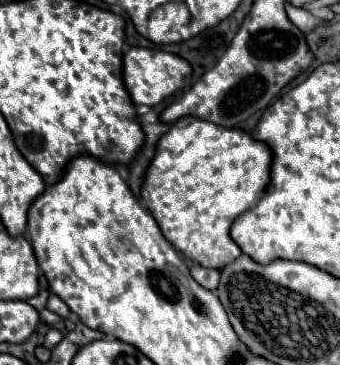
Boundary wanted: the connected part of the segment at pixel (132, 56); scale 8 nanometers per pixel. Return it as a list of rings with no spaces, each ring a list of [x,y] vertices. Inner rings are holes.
[[[130,48],[122,58],[122,74],[126,90],[136,106],[156,106],[164,98],[172,96],[176,90],[190,84],[192,68],[182,58],[162,52],[162,50],[148,50],[148,48]]]

